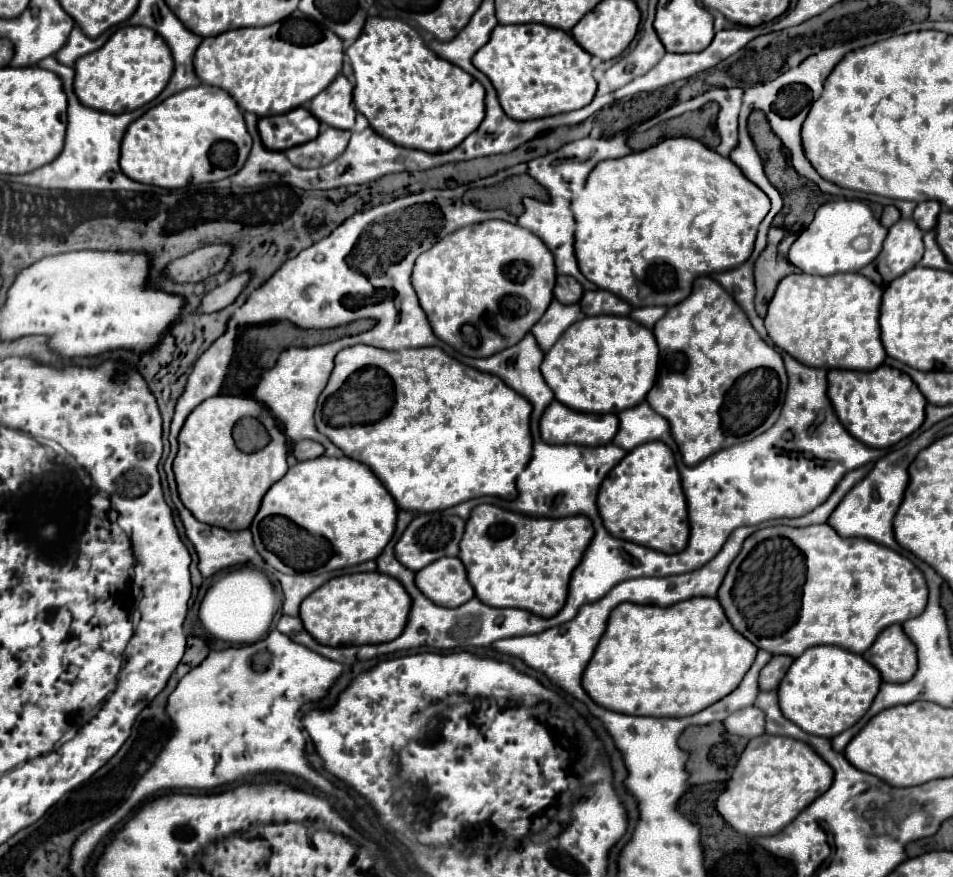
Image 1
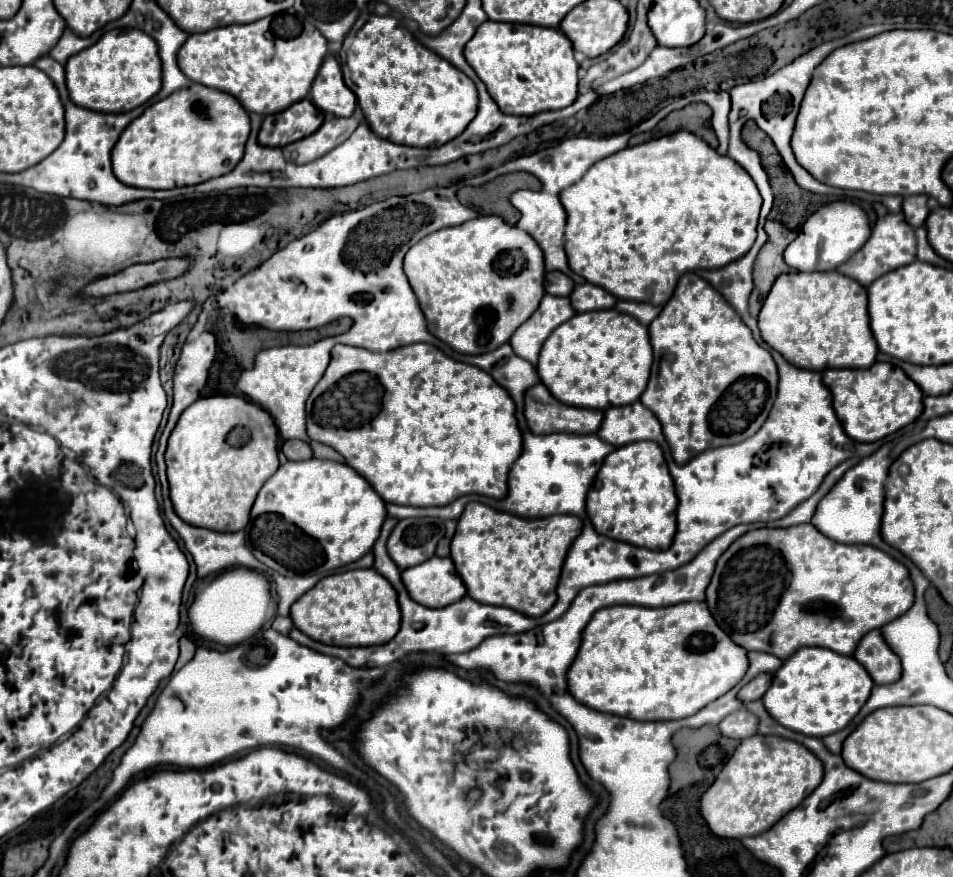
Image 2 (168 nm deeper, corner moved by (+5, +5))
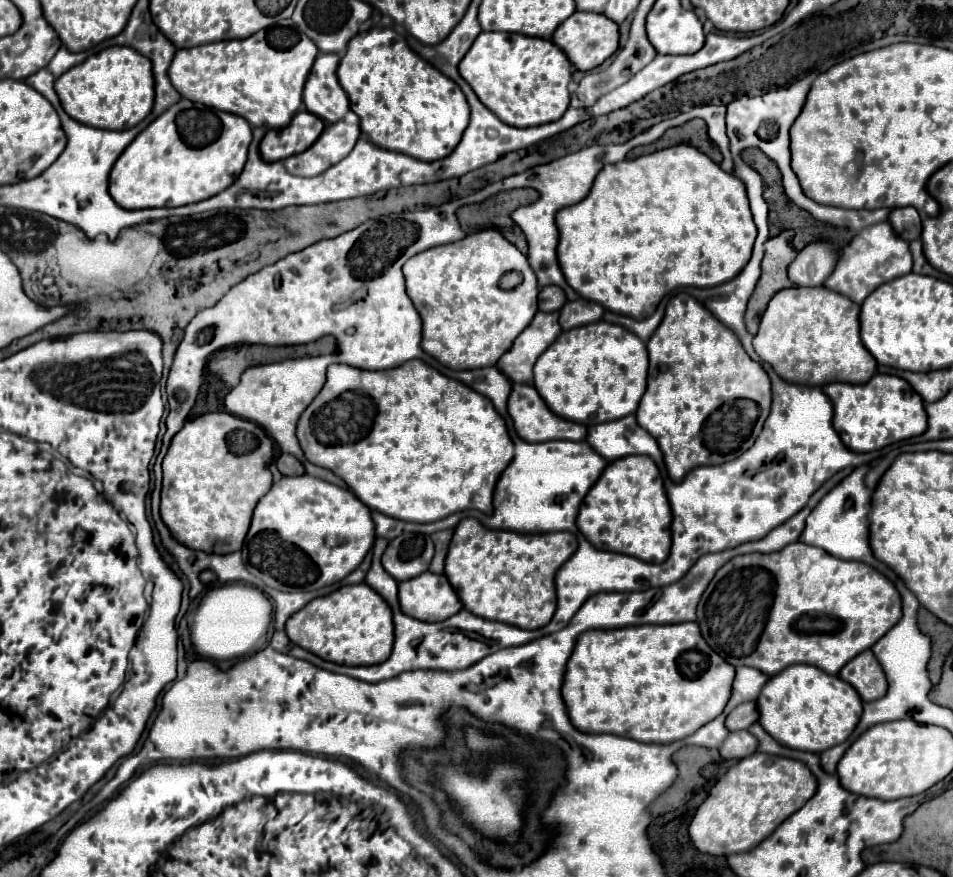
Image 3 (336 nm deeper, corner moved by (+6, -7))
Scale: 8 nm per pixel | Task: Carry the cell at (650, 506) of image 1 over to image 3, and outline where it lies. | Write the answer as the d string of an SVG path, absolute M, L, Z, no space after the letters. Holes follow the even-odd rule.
M644 455L622 457L606 465L596 485L584 497L576 525L596 547L650 563L662 563L670 553L670 503L656 463Z

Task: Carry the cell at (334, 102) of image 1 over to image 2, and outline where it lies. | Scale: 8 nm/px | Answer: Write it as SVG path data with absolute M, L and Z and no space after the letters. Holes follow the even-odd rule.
M331 55L325 57L321 71L311 87L311 101L323 113L331 113L335 117L351 117L355 109L355 95L343 81L341 65Z

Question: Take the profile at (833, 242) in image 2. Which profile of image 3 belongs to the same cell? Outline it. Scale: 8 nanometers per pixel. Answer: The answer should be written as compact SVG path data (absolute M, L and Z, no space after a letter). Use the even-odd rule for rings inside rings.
M810 243L804 247L788 269L788 277L794 285L818 287L836 265L836 251L826 243Z

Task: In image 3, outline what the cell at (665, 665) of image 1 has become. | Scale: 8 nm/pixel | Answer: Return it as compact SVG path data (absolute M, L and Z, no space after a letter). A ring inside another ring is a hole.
M696 623L680 625L642 625L614 631L584 631L574 645L566 663L562 699L568 717L578 731L584 733L612 733L630 737L640 743L672 743L684 739L718 713L730 699L734 667L714 653L700 637Z

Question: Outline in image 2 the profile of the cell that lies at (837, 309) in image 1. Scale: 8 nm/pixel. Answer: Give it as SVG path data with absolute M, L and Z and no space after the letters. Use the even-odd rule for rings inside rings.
M793 271L777 277L761 307L761 337L791 361L791 365L803 369L823 371L833 367L869 367L879 349L869 329L867 303L867 289L839 271Z

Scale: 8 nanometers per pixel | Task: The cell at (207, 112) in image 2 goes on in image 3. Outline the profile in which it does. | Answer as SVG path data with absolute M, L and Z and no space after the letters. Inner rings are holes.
M180 99L154 119L118 157L110 171L112 199L130 211L180 207L228 189L242 173L252 127L244 117Z

